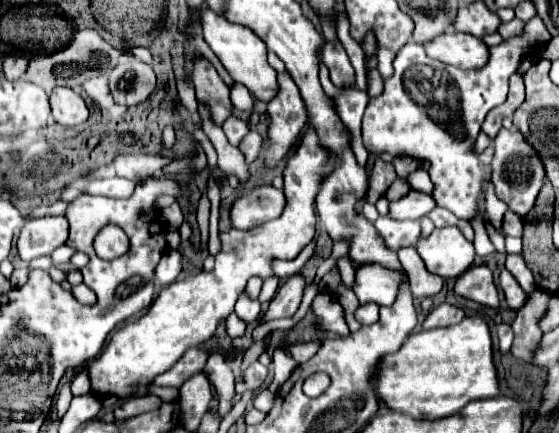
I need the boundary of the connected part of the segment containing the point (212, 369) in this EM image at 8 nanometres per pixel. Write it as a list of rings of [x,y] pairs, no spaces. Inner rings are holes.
[[[210,353],[206,365],[204,365],[204,375],[208,377],[208,381],[212,383],[212,387],[216,389],[216,395],[220,399],[220,415],[224,417],[230,409],[230,399],[234,395],[234,373],[228,367],[228,363],[224,361],[222,353]]]

